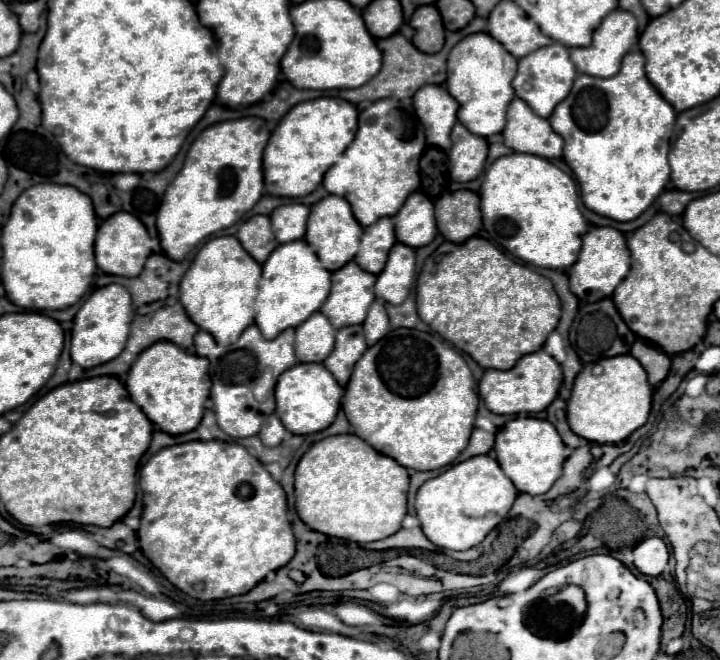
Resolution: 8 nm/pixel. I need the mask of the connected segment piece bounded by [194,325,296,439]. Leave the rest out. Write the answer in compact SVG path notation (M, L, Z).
M250 325L232 345L220 345L206 331L198 331L194 347L196 355L206 357L210 361L210 377L212 377L210 397L214 401L214 413L220 429L236 439L258 435L262 421L274 411L274 399L268 397L264 403L258 403L252 393L252 381L260 377L266 369L270 369L274 375L280 375L296 365L294 329L286 329L276 339L268 341L262 337L256 325Z

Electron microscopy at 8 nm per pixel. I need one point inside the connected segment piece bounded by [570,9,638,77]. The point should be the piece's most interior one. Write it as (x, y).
(617, 34)

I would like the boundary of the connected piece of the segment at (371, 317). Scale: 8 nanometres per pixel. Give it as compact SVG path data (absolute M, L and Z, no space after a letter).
M376 299L368 311L368 319L364 321L364 333L368 339L368 347L378 343L388 331L390 331L390 323L388 323L388 315L384 309L384 301Z

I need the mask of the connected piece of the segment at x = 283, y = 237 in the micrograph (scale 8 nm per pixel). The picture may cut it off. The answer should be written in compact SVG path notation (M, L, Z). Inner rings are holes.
M290 203L282 205L272 211L272 229L280 243L290 243L304 237L306 231L306 219L310 215L310 207L302 203Z

